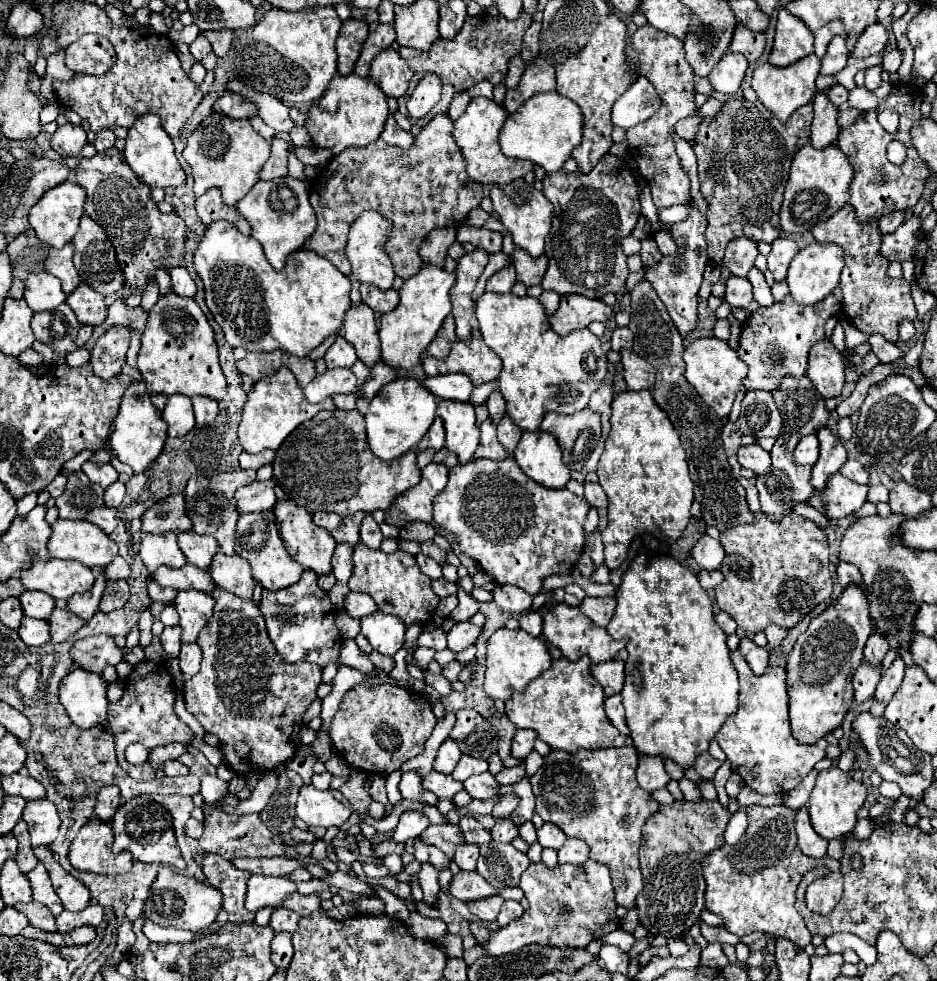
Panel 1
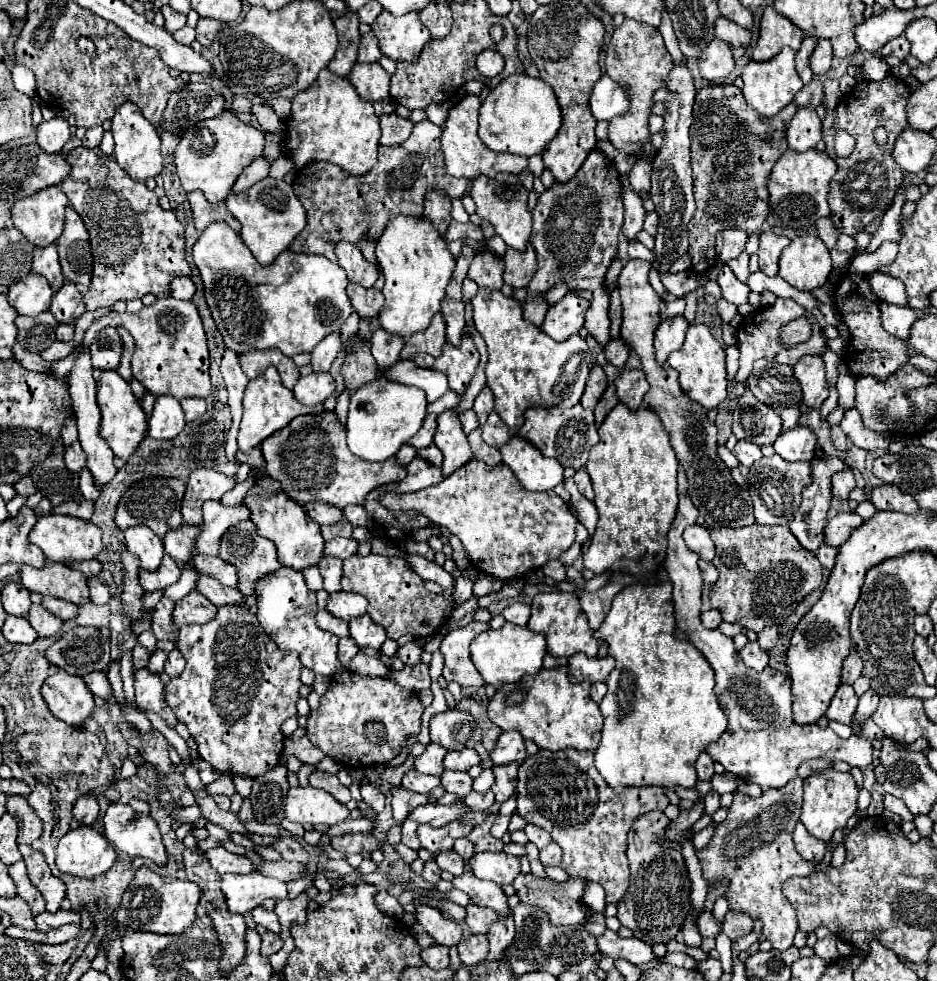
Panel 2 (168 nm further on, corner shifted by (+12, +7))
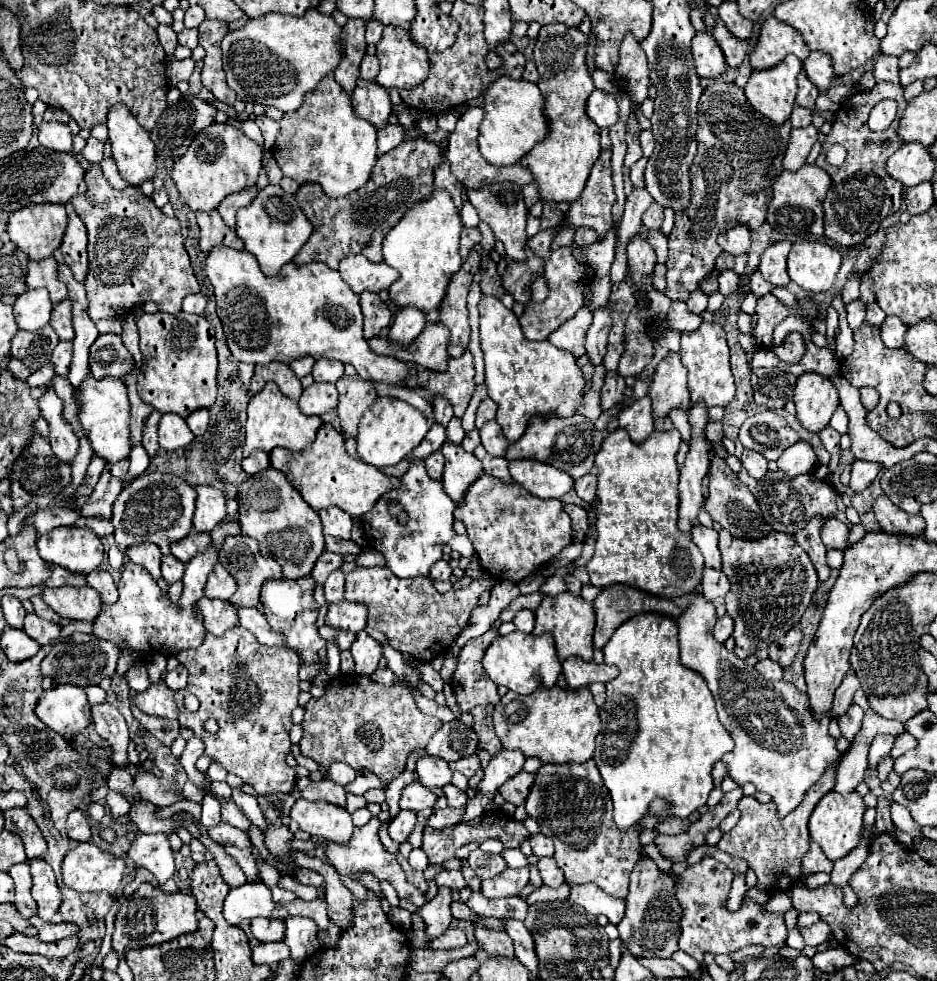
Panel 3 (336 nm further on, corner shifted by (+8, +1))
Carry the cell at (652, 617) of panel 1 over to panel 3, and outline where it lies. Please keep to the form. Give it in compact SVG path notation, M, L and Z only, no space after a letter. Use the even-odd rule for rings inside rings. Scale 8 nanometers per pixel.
M657 612L637 614L615 630L611 640L603 646L603 654L605 664L615 664L619 668L619 676L607 682L607 702L601 708L601 732L593 758L611 794L615 824L627 830L647 814L645 808L657 796L671 802L671 814L687 818L707 802L713 790L711 766L721 760L725 752L733 750L733 740L717 718L715 700L703 676L683 668L679 662L677 622Z

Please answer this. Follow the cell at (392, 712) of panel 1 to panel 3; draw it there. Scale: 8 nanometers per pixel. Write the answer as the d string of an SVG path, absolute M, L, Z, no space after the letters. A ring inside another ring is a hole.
M341 674L327 684L323 698L307 702L305 718L301 724L303 724L303 738L299 742L301 754L319 762L323 772L329 768L331 762L339 760L339 762L349 764L357 772L367 770L367 772L375 772L387 780L393 780L403 772L409 752L415 748L427 746L429 738L435 734L435 730L439 730L439 726L443 722L435 716L423 714L415 706L413 696L399 686L379 686L377 682L371 682L369 676Z

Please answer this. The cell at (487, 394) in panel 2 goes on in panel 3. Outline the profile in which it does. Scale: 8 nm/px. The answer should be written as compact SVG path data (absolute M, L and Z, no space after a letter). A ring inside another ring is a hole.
M485 398L477 410L477 420L475 420L475 426L481 428L485 422L489 420L495 420L495 412L497 412L497 404L491 400L491 398Z

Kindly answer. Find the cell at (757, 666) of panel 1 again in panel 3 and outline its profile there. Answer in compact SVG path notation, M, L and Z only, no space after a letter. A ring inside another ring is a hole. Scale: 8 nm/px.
M761 660L761 662L757 662L755 664L755 670L757 672L761 672L765 678L769 678L769 680L779 680L781 676L783 676L783 668L777 664L777 662L773 662L773 660Z

